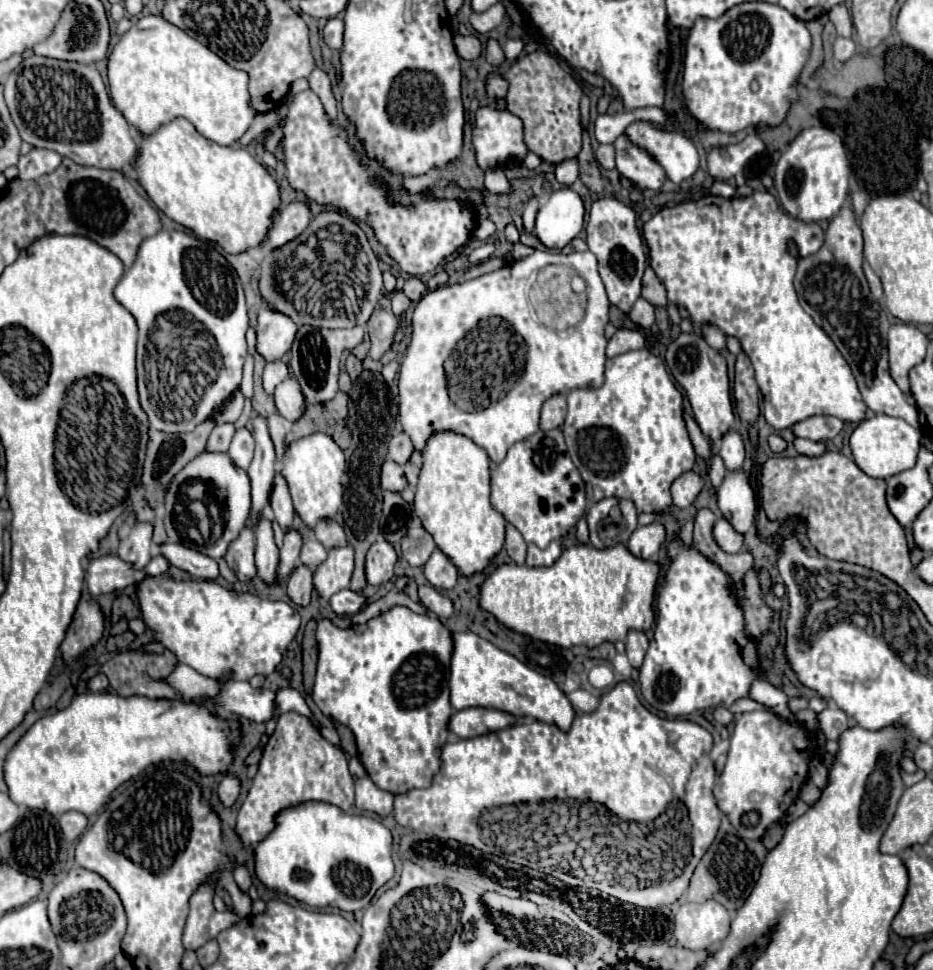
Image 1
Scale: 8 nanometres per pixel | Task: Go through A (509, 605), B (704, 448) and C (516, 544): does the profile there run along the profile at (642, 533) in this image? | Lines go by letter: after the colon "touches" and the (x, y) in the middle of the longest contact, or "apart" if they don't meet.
A: touches (636, 555)
B: apart
C: apart

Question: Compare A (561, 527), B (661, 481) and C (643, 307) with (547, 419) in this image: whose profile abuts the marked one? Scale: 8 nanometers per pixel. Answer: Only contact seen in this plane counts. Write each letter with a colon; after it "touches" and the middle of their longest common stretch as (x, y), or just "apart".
A: touches (550, 429)
B: touches (565, 412)
C: apart

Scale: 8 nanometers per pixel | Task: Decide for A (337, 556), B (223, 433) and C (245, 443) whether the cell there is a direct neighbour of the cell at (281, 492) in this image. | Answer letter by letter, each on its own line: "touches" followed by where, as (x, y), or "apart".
A: apart
B: apart
C: apart

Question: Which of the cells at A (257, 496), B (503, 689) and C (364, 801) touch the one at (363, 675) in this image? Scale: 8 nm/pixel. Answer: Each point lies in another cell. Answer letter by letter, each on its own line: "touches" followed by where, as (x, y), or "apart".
A: apart
B: touches (449, 671)
C: touches (379, 786)

